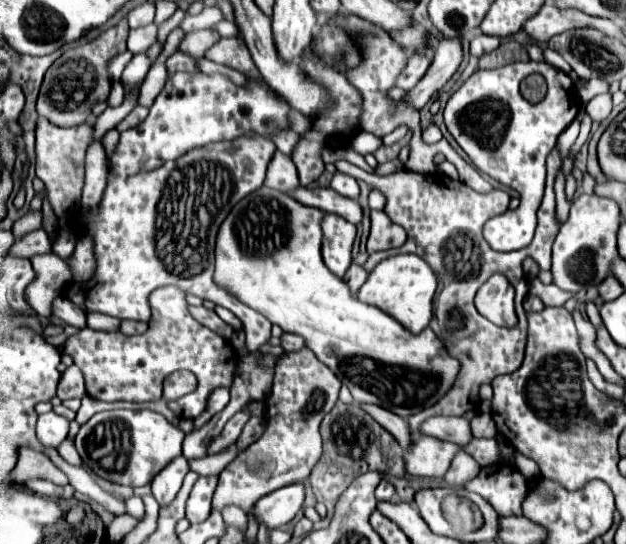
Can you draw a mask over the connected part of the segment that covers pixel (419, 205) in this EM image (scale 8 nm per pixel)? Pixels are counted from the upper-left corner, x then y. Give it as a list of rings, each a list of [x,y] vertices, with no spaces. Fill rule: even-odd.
[[[557,146],[547,156],[547,186],[545,196],[539,206],[538,225],[532,243],[517,252],[495,252],[487,246],[485,238],[481,236],[483,224],[508,210],[510,196],[507,192],[493,190],[489,194],[479,194],[465,186],[459,180],[451,180],[443,174],[417,174],[411,170],[399,170],[389,176],[377,176],[367,174],[361,168],[339,160],[335,162],[337,170],[343,174],[349,174],[353,178],[361,178],[367,182],[373,190],[379,190],[385,198],[385,214],[405,228],[407,242],[393,250],[375,252],[369,256],[369,260],[363,264],[367,272],[371,272],[381,260],[395,256],[395,254],[417,254],[421,256],[429,266],[433,266],[433,272],[437,274],[439,284],[443,284],[443,290],[439,290],[435,304],[433,304],[433,320],[431,328],[437,330],[439,338],[447,344],[447,350],[455,354],[455,358],[461,360],[461,372],[455,382],[455,386],[449,390],[449,394],[435,406],[437,414],[427,414],[427,410],[421,410],[419,414],[409,416],[409,430],[411,436],[419,434],[421,424],[427,418],[433,416],[463,416],[467,410],[475,410],[479,406],[479,386],[493,382],[499,374],[511,374],[519,370],[523,362],[525,342],[527,342],[527,318],[523,310],[523,298],[529,290],[529,282],[523,274],[523,260],[532,257],[539,265],[540,270],[550,270],[551,254],[554,239],[559,231],[560,224],[555,220],[555,192],[553,184],[561,168],[561,154]],[[503,272],[511,286],[515,286],[515,310],[517,310],[517,326],[513,328],[501,328],[483,318],[477,308],[473,306],[473,298],[477,288],[493,274]]]

